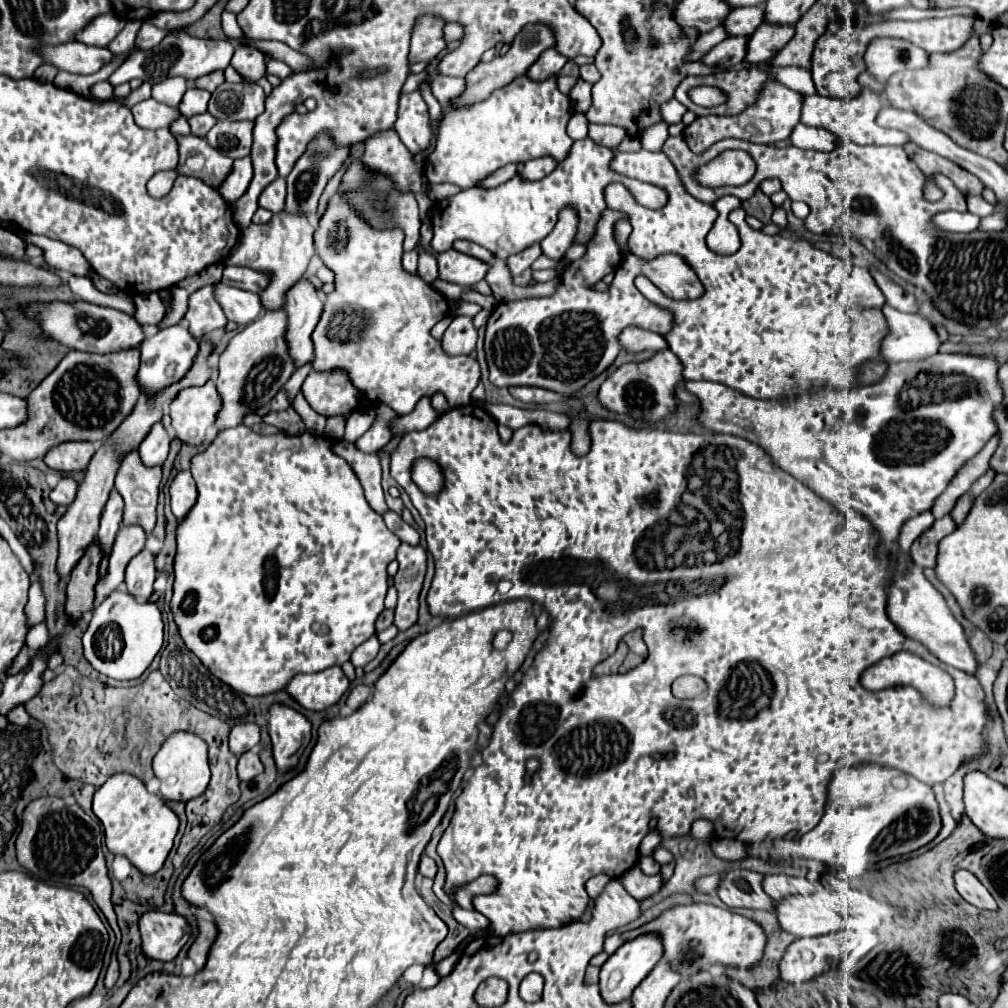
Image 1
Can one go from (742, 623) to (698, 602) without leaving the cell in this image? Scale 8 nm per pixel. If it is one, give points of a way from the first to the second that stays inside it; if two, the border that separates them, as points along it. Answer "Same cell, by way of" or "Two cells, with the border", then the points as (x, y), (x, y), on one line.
Same cell, by way of (738, 628)

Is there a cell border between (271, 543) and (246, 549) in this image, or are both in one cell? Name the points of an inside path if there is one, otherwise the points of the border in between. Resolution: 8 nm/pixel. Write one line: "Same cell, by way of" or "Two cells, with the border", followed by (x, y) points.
Same cell, by way of (258, 548)

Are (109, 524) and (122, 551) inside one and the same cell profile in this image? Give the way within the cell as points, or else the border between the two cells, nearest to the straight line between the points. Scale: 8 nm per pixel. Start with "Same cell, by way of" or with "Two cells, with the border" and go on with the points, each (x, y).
Two cells, with the border (99, 576), (104, 576), (106, 574), (108, 566), (108, 557), (110, 556), (116, 535), (118, 534), (118, 531), (120, 530), (120, 527), (123, 524)

